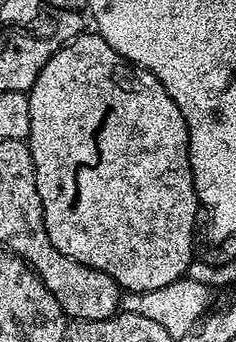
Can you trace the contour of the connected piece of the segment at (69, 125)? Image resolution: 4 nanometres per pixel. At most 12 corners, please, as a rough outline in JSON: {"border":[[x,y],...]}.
{"border":[[99,34],[45,61],[47,236],[127,293],[186,276],[181,109]]}

